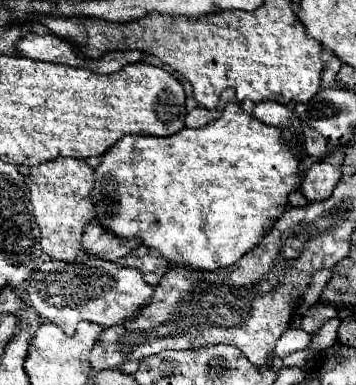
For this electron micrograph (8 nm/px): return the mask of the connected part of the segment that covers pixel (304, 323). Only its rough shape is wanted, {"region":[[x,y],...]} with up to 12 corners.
{"region":[[317,304],[305,312],[301,330],[315,334],[339,312],[333,306]]}

